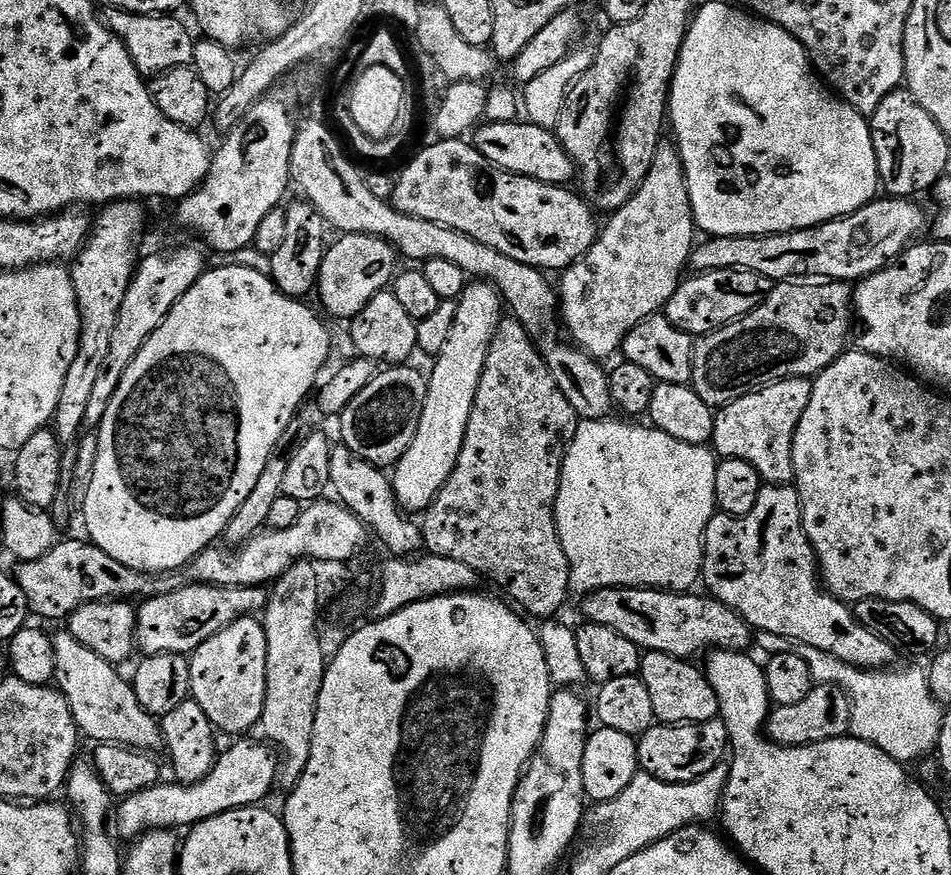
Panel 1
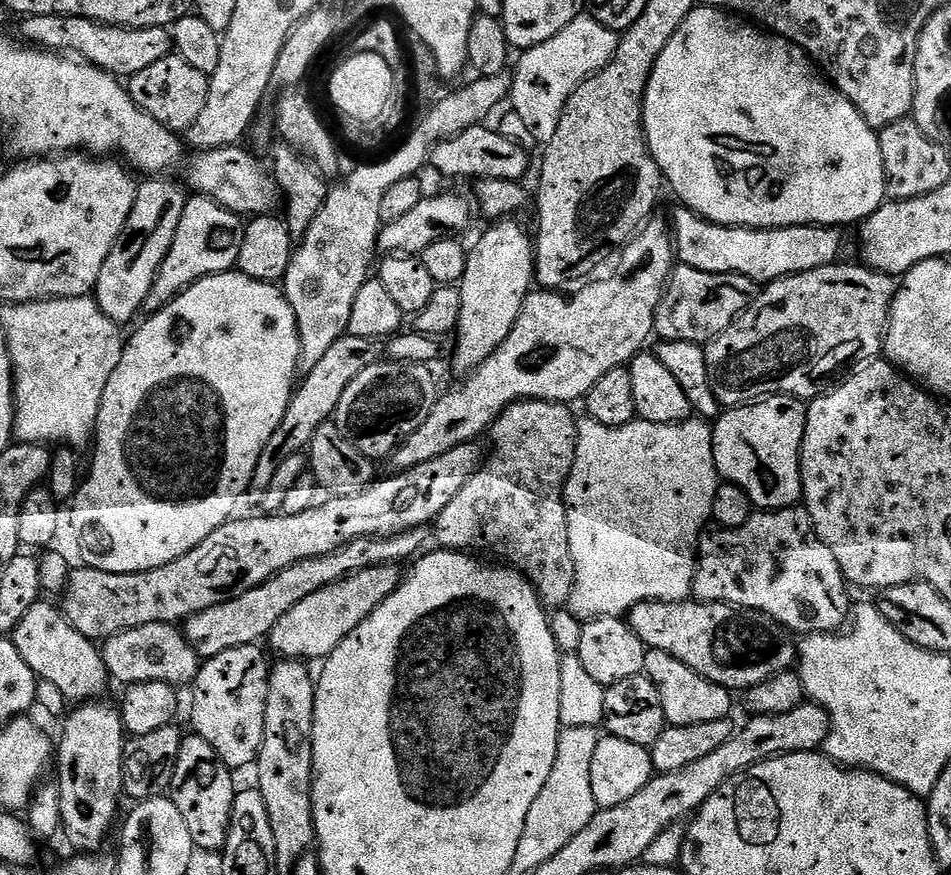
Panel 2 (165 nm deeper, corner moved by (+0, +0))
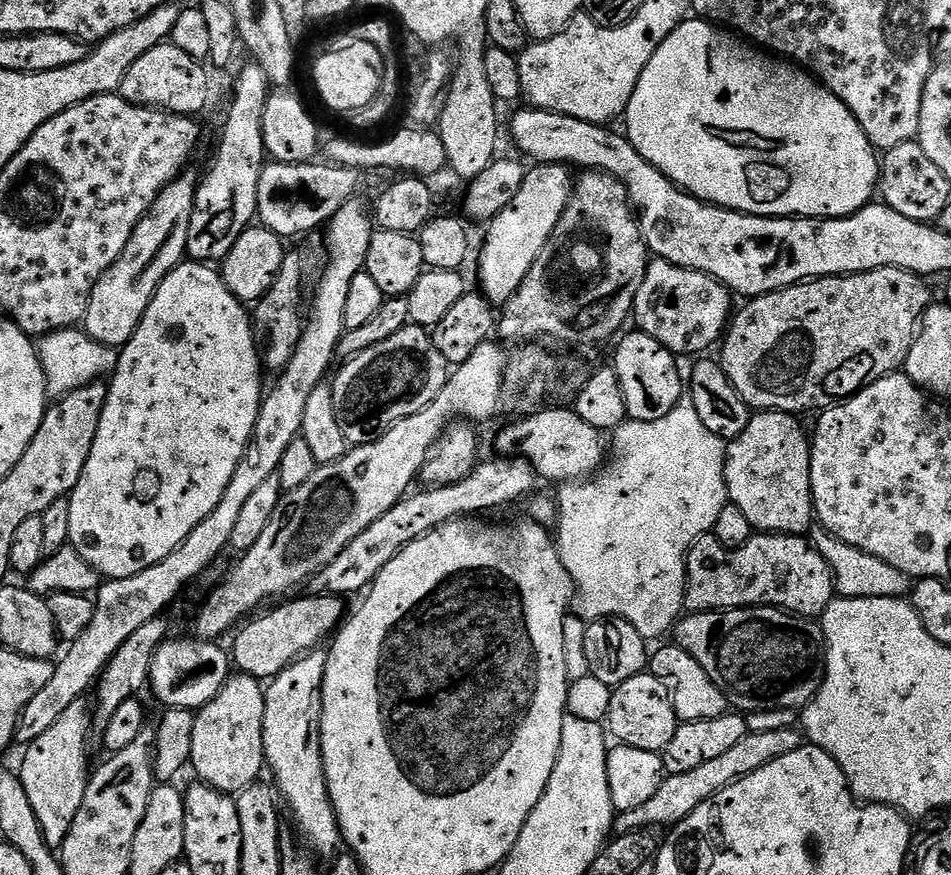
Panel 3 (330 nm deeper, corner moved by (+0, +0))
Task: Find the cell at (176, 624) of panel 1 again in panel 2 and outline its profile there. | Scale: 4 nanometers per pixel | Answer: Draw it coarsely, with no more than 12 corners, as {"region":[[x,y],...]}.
{"region":[[415,528],[294,562],[183,621],[196,655],[260,644],[302,598],[370,566],[403,565]]}

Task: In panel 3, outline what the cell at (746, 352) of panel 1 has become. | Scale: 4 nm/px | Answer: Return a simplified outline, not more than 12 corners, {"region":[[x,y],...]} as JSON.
{"region":[[901,268],[753,296],[719,366],[753,410],[903,369],[934,300]]}

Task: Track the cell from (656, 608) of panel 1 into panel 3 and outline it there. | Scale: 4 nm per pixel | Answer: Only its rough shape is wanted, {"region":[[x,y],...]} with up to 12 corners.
{"region":[[778,608],[685,615],[674,640],[740,714],[803,710],[819,623]]}

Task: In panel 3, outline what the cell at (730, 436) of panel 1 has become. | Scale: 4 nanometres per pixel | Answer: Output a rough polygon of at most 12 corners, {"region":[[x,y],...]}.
{"region":[[757,411],[726,444],[728,499],[760,534],[814,524],[812,445]]}

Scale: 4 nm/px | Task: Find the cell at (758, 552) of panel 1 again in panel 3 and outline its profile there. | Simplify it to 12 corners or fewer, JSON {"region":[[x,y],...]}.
{"region":[[804,536],[688,551],[689,613],[819,618],[832,571]]}

